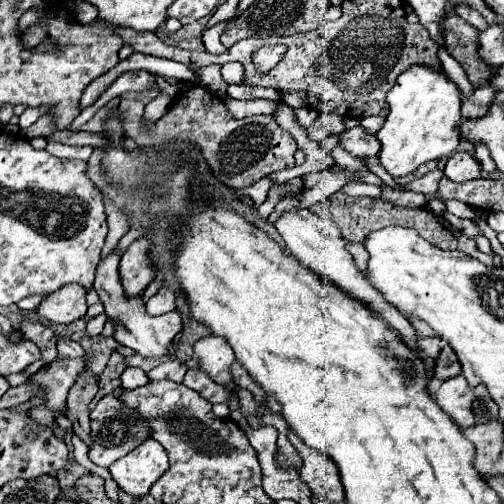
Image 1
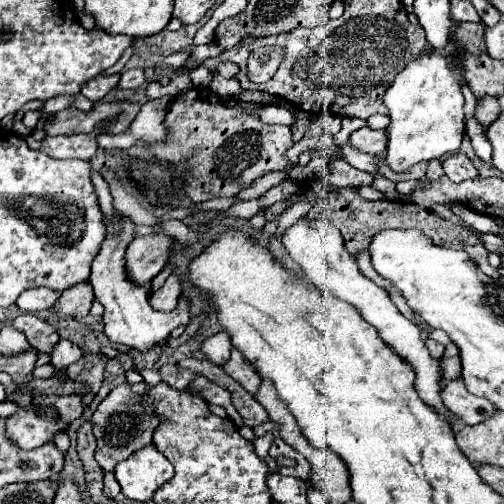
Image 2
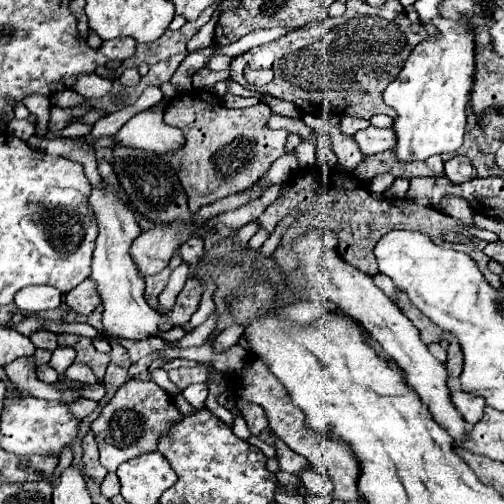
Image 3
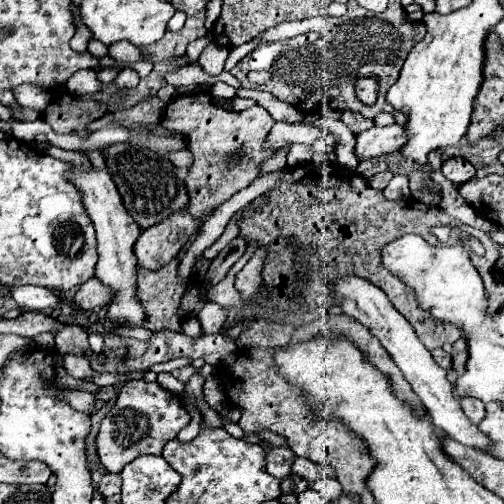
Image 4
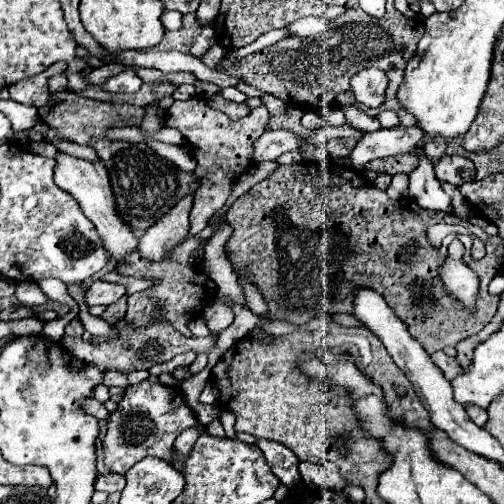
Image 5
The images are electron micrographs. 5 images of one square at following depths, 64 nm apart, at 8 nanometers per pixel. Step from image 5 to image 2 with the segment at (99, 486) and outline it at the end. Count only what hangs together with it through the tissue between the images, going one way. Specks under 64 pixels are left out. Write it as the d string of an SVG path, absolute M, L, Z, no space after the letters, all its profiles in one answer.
M106 472L104 474L104 494L108 498L114 498L116 494L120 494L120 484L118 480L114 478L114 472Z

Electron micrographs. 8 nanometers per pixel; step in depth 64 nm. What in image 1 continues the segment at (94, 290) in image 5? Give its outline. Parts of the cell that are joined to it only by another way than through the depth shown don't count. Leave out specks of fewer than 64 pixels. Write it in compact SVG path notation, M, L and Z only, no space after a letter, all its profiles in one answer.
M68 284L42 300L38 316L52 324L70 324L78 318L84 318L88 310L86 294L88 290L80 284Z

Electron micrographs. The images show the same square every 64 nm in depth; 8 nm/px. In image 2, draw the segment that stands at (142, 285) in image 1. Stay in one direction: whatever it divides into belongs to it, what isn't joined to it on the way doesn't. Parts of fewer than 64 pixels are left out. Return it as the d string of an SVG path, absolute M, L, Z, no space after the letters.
M162 232L134 238L126 250L130 280L138 284L148 284L166 266L170 246L172 238Z

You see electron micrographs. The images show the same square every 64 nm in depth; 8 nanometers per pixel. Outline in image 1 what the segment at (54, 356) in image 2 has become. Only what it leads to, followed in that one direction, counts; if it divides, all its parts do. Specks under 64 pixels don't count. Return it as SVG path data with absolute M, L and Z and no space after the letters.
M62 339L57 342L58 358L73 359L85 356L81 345L71 339Z

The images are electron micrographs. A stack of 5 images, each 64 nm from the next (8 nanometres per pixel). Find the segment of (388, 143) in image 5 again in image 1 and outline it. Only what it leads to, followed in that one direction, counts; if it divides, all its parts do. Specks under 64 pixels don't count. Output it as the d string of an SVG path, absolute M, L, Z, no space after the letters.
M357 126L340 134L339 145L354 157L370 157L380 151L380 142L376 134L366 132L362 126Z

